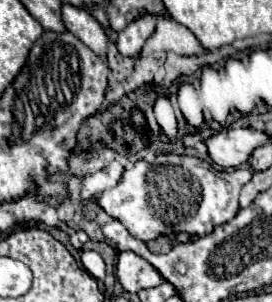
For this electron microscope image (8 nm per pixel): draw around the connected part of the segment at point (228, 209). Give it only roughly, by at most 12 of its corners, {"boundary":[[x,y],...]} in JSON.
{"boundary":[[165,152],[95,202],[141,242],[199,240],[253,172]]}

